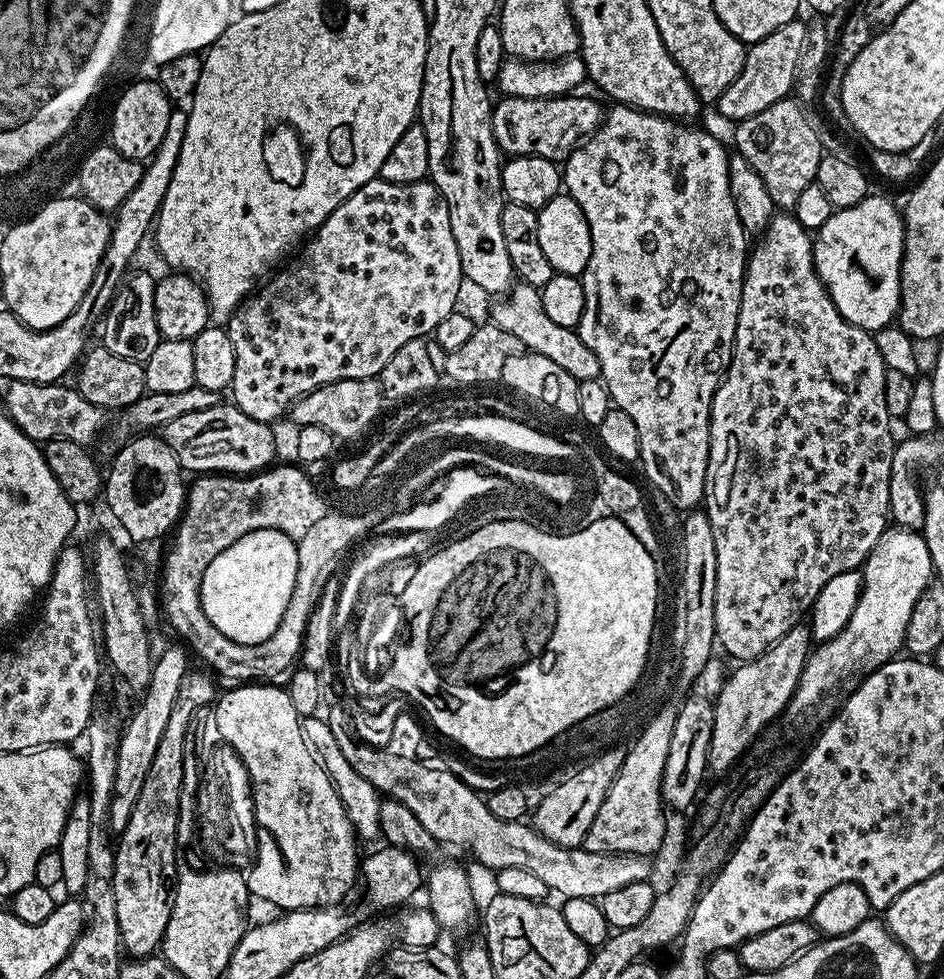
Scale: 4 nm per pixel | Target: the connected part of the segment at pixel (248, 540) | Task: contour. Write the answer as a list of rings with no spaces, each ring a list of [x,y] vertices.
[[[254,530],[209,562],[202,574],[201,606],[226,638],[242,644],[264,643],[278,629],[300,573],[301,549],[295,543],[287,532]]]

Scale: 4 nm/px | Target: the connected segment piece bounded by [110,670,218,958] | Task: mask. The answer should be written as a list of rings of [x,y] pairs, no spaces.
[[[190,670],[186,674],[186,678],[182,678],[182,686],[178,689],[178,702],[174,702],[174,710],[170,713],[170,722],[166,722],[166,734],[162,734],[162,742],[158,742],[158,754],[154,754],[154,763],[150,765],[150,774],[146,774],[146,782],[142,782],[142,794],[138,794],[138,802],[130,814],[130,822],[126,826],[126,830],[119,833],[120,849],[116,852],[116,861],[112,860],[110,865],[114,910],[117,912],[120,943],[123,951],[129,957],[151,956],[164,943],[166,926],[172,917],[174,880],[170,875],[170,869],[178,860],[176,857],[176,828],[181,827],[180,791],[182,790],[182,770],[184,769],[184,751],[186,750],[186,730],[190,726],[190,722],[197,719],[198,713],[196,711],[203,704],[215,705],[217,699],[216,684],[206,673]]]

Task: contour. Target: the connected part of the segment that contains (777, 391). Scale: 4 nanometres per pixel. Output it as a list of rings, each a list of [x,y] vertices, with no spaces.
[[[777,214],[773,216],[768,227],[764,229],[762,235],[757,240],[760,241],[754,244],[754,247],[751,249],[744,269],[744,285],[742,286],[742,298],[740,299],[740,309],[738,310],[738,326],[736,327],[734,342],[732,343],[732,361],[729,362],[728,370],[725,372],[723,380],[720,381],[718,390],[712,399],[708,485],[704,488],[704,498],[702,501],[703,507],[706,509],[710,518],[710,526],[714,530],[714,554],[718,558],[718,578],[714,586],[714,626],[716,627],[716,639],[719,647],[721,649],[724,647],[736,659],[736,662],[747,662],[753,660],[756,656],[762,655],[768,647],[776,643],[778,638],[782,638],[782,634],[786,634],[786,630],[790,630],[795,624],[801,623],[805,619],[806,613],[811,609],[812,603],[818,598],[822,586],[826,586],[826,582],[830,582],[830,578],[834,578],[834,574],[850,572],[859,569],[863,565],[864,560],[868,557],[870,550],[874,546],[874,542],[878,542],[878,538],[890,524],[888,503],[890,502],[890,466],[892,465],[892,449],[894,447],[894,439],[892,440],[893,421],[890,419],[886,410],[886,374],[888,373],[888,368],[885,367],[882,355],[878,352],[873,333],[866,331],[865,328],[854,326],[849,320],[842,318],[842,314],[838,314],[838,306],[834,306],[834,302],[830,298],[830,294],[826,290],[824,283],[820,280],[820,276],[814,266],[813,233],[809,229],[804,228],[802,222],[798,222],[795,216],[791,214]]]

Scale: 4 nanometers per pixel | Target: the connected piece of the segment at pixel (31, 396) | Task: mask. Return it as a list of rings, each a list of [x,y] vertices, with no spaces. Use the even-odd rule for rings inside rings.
[[[14,380],[7,385],[3,407],[9,418],[14,421],[30,439],[37,442],[62,439],[92,446],[96,435],[104,428],[105,409],[96,408],[75,387],[63,388],[63,383],[39,384],[36,380]]]

